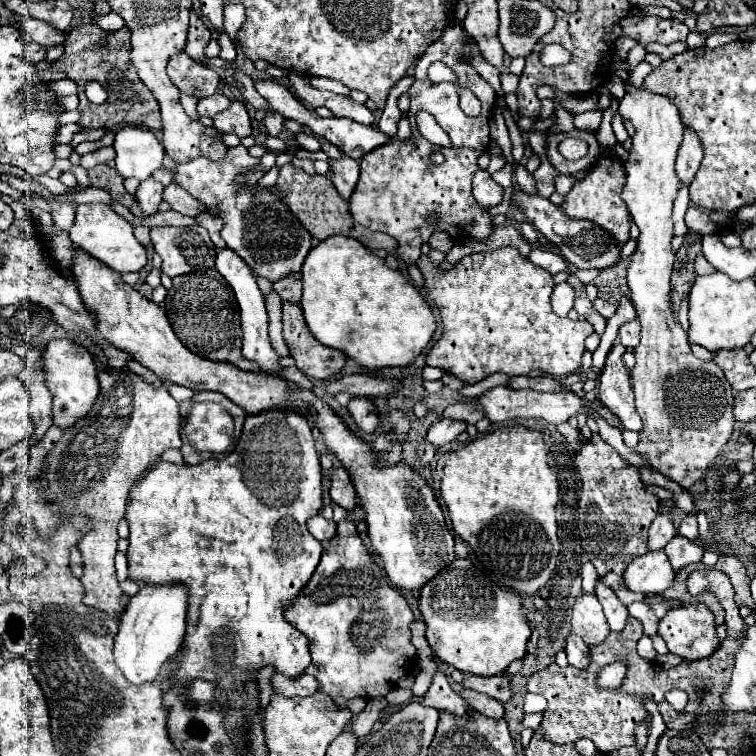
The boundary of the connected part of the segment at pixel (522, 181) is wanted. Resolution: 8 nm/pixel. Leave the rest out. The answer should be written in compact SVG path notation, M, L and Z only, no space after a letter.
M513 161L513 169L515 169L515 179L517 179L519 189L525 191L527 195L535 195L535 193L537 193L535 179L533 179L533 175L525 169L525 165L517 165L517 163Z

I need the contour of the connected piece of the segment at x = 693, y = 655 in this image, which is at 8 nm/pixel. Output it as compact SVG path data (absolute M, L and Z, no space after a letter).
M699 601L669 609L665 613L665 617L659 621L657 633L663 637L663 641L667 643L667 649L673 655L679 655L679 657L683 657L687 661L705 659L719 647L719 641L717 641L717 635L715 635L713 613L711 613L711 609L705 603L699 603Z

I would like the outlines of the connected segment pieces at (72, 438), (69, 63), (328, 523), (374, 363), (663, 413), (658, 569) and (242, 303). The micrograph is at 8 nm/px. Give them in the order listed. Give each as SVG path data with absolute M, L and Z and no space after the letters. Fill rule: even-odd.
M127 367L121 371L111 369L111 373L99 371L99 383L101 383L101 393L95 401L95 407L75 427L67 429L59 439L59 443L49 451L45 479L49 481L49 491L53 501L65 511L65 515L83 513L93 519L93 529L79 541L79 551L83 555L83 575L81 575L81 583L85 587L83 603L107 611L109 615L119 615L123 613L123 605L119 603L123 591L119 589L113 567L117 541L119 541L117 525L125 517L125 501L133 483L157 463L157 457L165 449L181 447L181 437L179 437L181 413L179 413L179 403L171 397L165 385L153 387L151 383L147 383L143 377L129 371Z
M71 31L69 33L69 43L65 43L65 53L61 59L51 63L51 71L61 71L67 73L67 79L75 81L79 91L79 127L83 129L105 129L105 131L115 131L119 127L125 125L139 125L151 131L161 131L161 115L159 115L159 105L157 99L153 97L153 93L145 87L145 83L141 83L141 79L137 79L137 69L133 67L131 59L129 59L129 41L107 41L105 45L93 41L87 43L89 47L83 49L81 53L81 33L79 31ZM87 81L99 81L103 85L103 89L107 91L107 101L103 105L93 105L87 101L83 87Z
M315 515L315 517L311 517L307 521L307 527L315 535L317 541L327 541L327 539L331 539L335 535L337 523L333 519L325 519L323 515Z
M333 235L317 243L305 257L301 275L303 275L301 309L315 339L325 343L327 347L343 351L347 357L351 357L355 363L359 363L369 371L385 367L405 367L413 363L413 359L427 349L429 341L437 331L435 315L427 305L427 301L423 299L423 295L419 293L419 289L413 287L403 277L401 271L389 269L383 259L365 249L357 239Z
M627 87L627 95L621 99L621 105L619 105L619 115L623 119L629 119L635 127L635 135L631 137L633 147L629 151L629 159L625 161L627 183L625 183L621 197L627 203L629 213L641 231L637 239L637 251L633 253L631 265L627 269L631 301L637 309L637 319L641 321L641 343L633 351L637 357L637 363L631 371L635 407L645 425L641 431L637 453L645 455L649 465L653 465L665 477L679 483L683 489L689 489L695 481L703 477L711 461L717 457L717 453L723 449L723 445L731 437L735 419L733 419L733 393L731 393L731 387L723 371L715 363L701 361L691 353L687 335L683 327L677 321L673 321L671 307L669 307L669 291L671 291L669 277L671 277L671 267L675 261L675 255L671 251L671 239L673 239L671 207L673 207L673 199L679 189L679 179L673 167L675 167L677 149L683 139L683 123L681 123L677 105L669 97L651 93L645 87Z
M649 551L635 557L625 571L625 585L639 593L663 593L673 583L673 569L665 551Z
M223 249L223 251L217 253L215 267L217 267L217 271L227 279L227 283L233 287L235 297L237 297L237 303L239 303L239 309L241 309L241 331L243 331L243 355L245 355L245 359L259 363L259 369L265 371L265 373L281 375L281 371L283 371L283 365L279 363L279 361L281 361L281 355L277 355L277 353L273 351L271 343L269 343L265 299L263 299L261 289L259 289L257 283L255 283L255 277L251 275L249 265L247 265L241 257L237 257L231 249Z

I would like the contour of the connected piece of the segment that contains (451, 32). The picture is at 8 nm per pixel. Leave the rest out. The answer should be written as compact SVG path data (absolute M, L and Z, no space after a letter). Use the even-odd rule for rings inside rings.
M451 17L447 27L441 29L441 35L431 47L417 59L415 65L415 83L409 87L411 107L407 119L411 123L411 137L405 143L385 143L361 157L361 177L351 195L349 211L357 223L371 231L381 231L399 241L397 257L405 263L415 263L421 255L421 245L429 241L435 229L449 233L455 241L464 241L473 237L485 241L491 233L491 215L487 215L471 195L471 179L479 169L477 159L489 149L489 119L487 115L495 107L495 91L491 85L475 73L475 69L463 59L463 49L467 47L469 33L461 27L461 21ZM433 61L443 61L455 75L457 81L451 83L433 83L427 77L427 67ZM459 87L473 91L483 103L479 117L467 117L459 107ZM417 111L429 111L437 123L445 129L451 139L451 147L437 147L429 143L415 125ZM433 151L445 155L443 165L433 165L427 157ZM427 217L437 217L439 223L427 225Z

